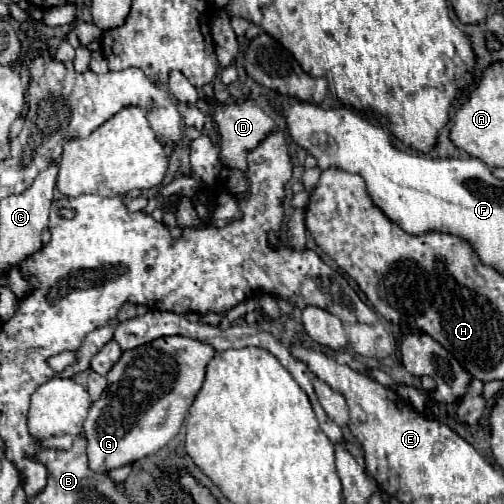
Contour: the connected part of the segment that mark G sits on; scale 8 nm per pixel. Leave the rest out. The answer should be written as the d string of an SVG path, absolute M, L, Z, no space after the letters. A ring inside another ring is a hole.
M162 336L152 340L150 344L126 350L120 360L108 372L108 388L102 392L100 400L92 402L88 418L84 422L84 436L86 436L86 452L88 452L88 466L94 472L108 472L112 468L120 468L132 464L144 456L158 452L166 446L182 428L186 412L194 402L198 390L204 382L206 364L214 358L216 350L208 344L202 344L194 338L184 336Z

